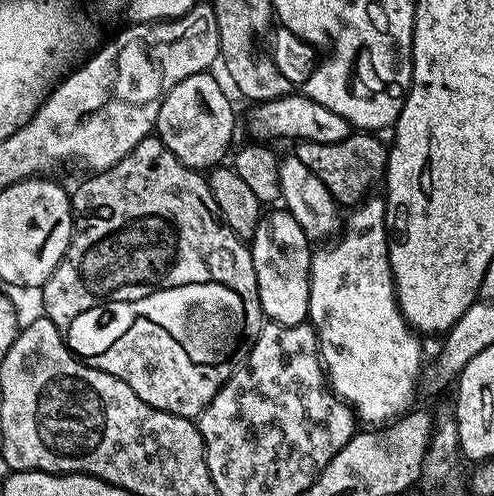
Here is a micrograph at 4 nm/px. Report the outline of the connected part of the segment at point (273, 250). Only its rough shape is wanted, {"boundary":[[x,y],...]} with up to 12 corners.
{"boundary":[[286,209],[250,240],[265,320],[293,327],[310,309],[313,244]]}

